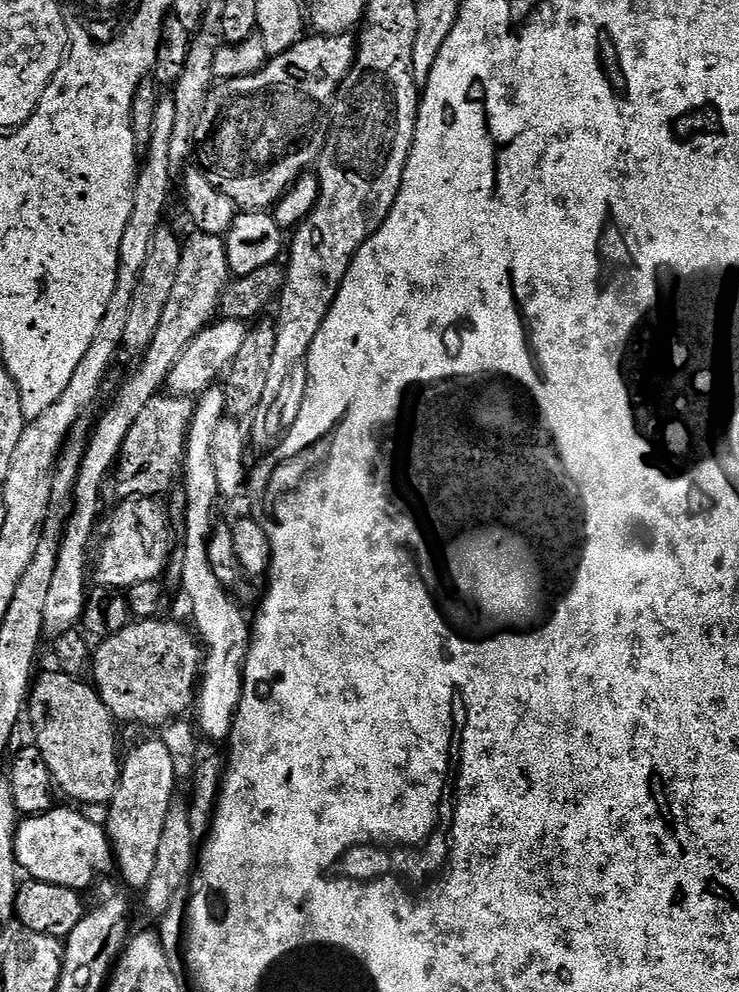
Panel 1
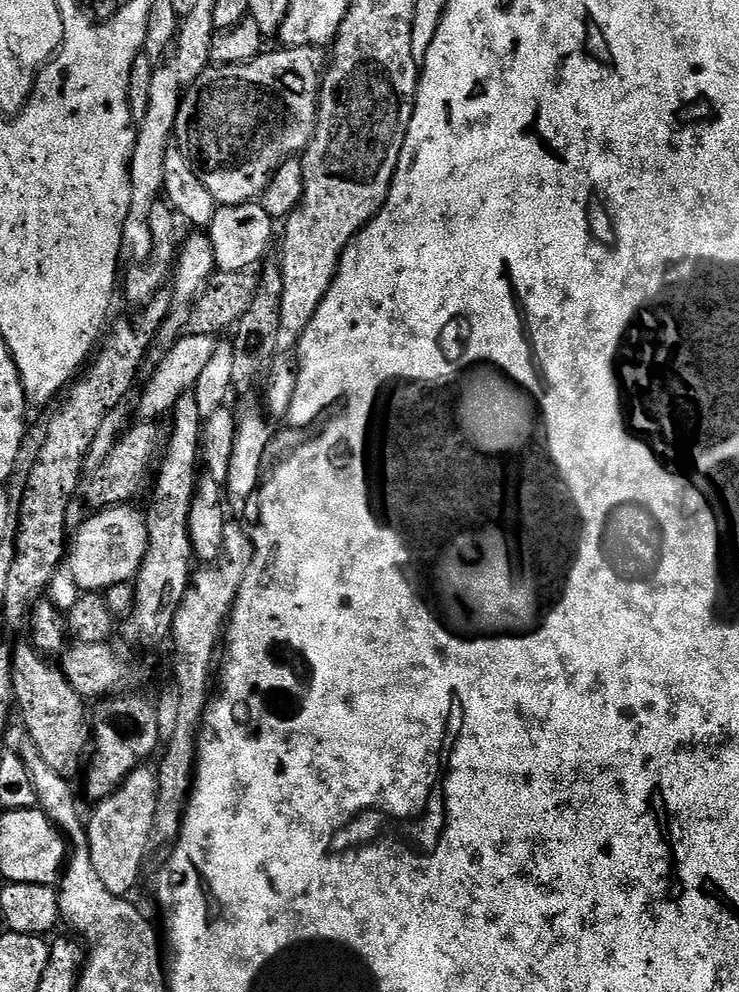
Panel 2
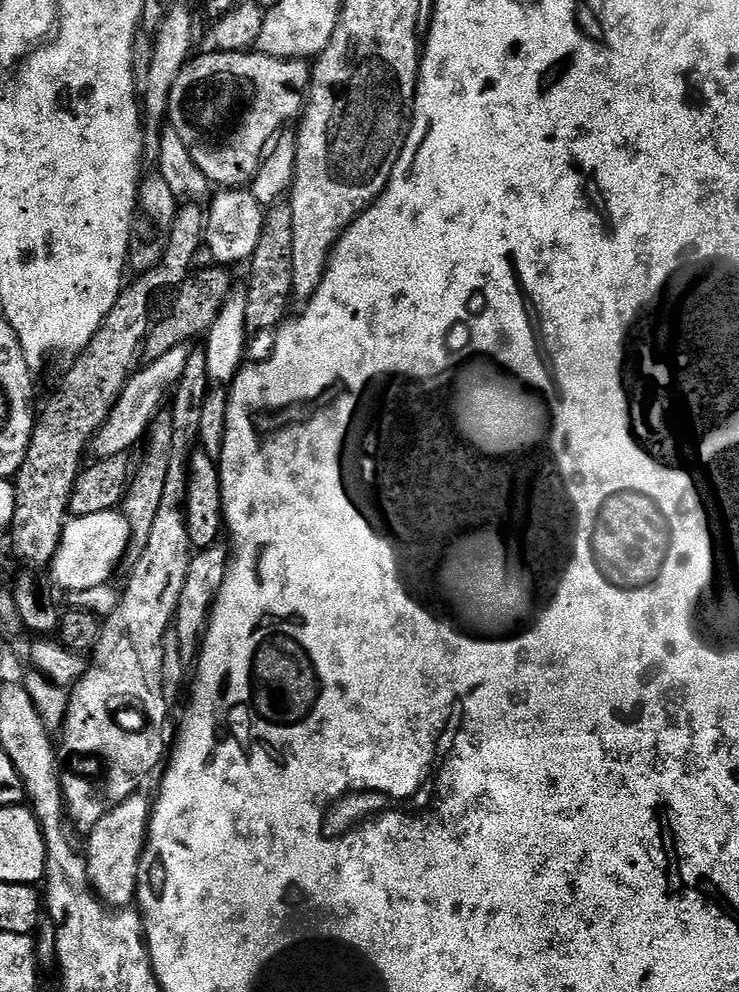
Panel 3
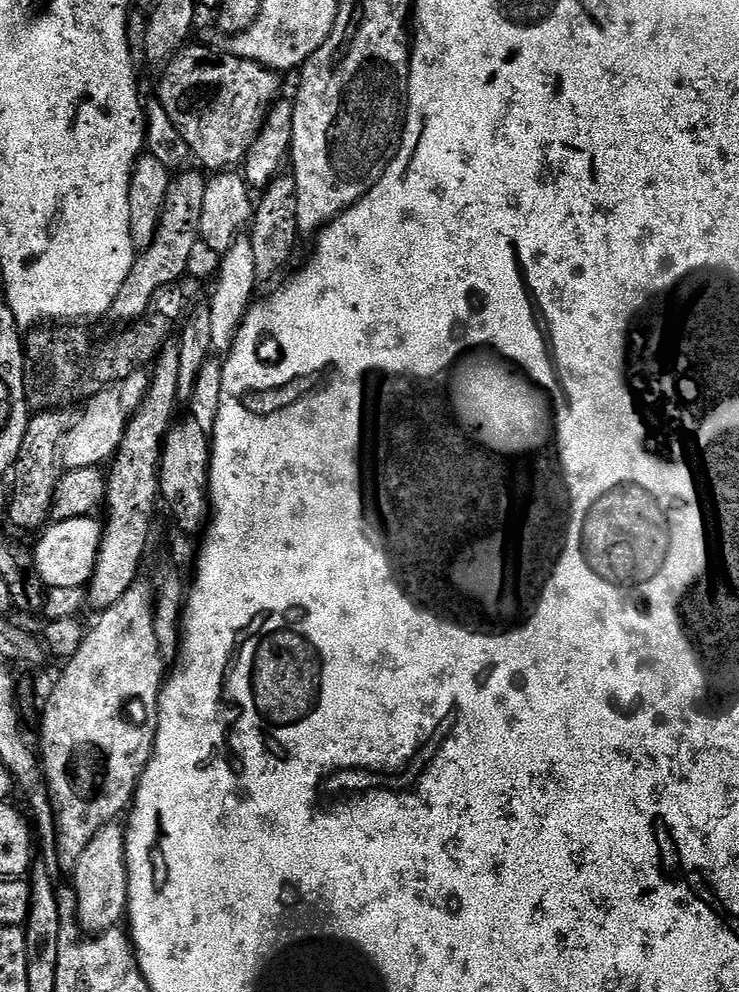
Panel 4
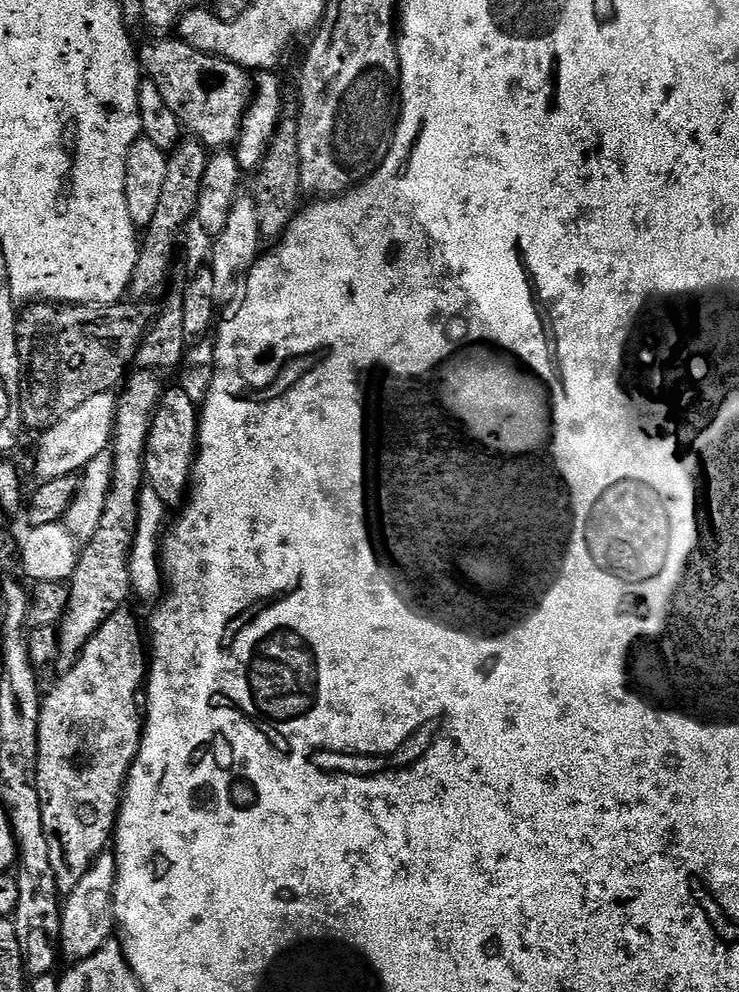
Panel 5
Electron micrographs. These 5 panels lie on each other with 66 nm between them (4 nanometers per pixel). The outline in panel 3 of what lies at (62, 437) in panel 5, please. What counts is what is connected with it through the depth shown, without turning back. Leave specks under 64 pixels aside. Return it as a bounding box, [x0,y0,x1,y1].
[90,346,189,457]

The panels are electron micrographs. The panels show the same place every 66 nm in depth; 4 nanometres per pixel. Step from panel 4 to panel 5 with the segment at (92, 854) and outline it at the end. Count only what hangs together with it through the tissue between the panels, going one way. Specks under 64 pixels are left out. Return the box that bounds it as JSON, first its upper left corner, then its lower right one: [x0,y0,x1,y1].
[60,852,116,964]

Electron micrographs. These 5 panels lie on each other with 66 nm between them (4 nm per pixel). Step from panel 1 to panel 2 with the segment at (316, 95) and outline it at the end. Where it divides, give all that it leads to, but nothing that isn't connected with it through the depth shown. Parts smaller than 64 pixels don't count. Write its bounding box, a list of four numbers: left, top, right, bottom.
[175,46,326,205]

